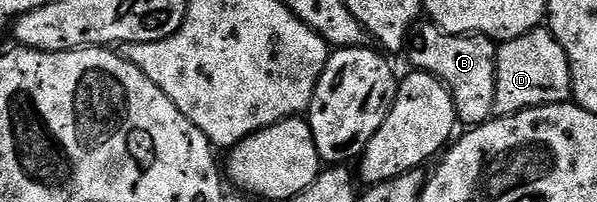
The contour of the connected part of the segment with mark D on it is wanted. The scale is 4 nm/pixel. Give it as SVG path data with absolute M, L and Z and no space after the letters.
M539 28L498 46L495 115L518 114L533 106L550 106L571 98L570 61L549 29Z

